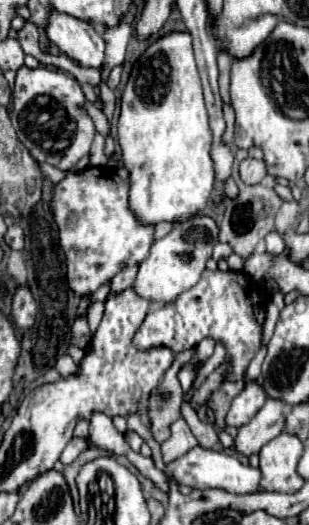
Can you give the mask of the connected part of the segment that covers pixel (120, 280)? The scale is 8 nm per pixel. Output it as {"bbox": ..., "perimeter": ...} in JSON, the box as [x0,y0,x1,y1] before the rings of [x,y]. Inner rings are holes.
{"bbox":[110,265,138,295],"perimeter":[[[134,265],[134,267],[128,267],[128,269],[124,269],[122,273],[118,273],[118,275],[112,279],[112,283],[110,283],[110,295],[122,293],[124,289],[132,287],[132,283],[134,283],[134,277],[136,277],[136,271],[138,271],[138,265]]]}

